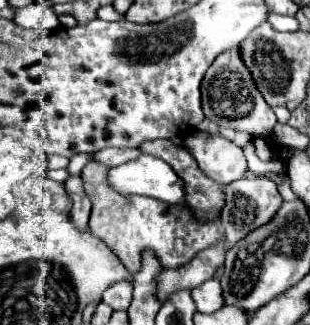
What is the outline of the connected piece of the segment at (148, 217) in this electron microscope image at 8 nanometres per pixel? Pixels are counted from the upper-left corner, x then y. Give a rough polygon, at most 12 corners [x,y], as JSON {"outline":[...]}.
{"outline":[[111,167],[81,171],[89,229],[131,273],[143,249],[165,269],[221,239],[185,205],[117,195]]}

